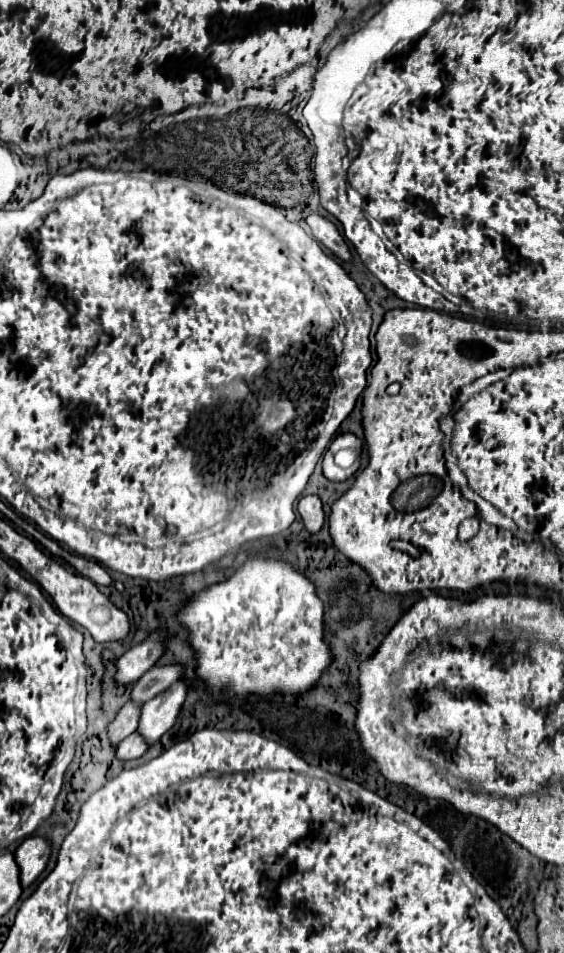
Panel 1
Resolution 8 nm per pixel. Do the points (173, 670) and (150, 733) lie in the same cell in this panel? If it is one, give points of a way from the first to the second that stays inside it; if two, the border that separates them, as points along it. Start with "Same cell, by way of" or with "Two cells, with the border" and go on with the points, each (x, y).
Two cells, with the border (142, 706), (147, 701), (154, 699), (159, 693), (165, 691), (165, 689), (168, 689), (175, 681), (181, 679)

